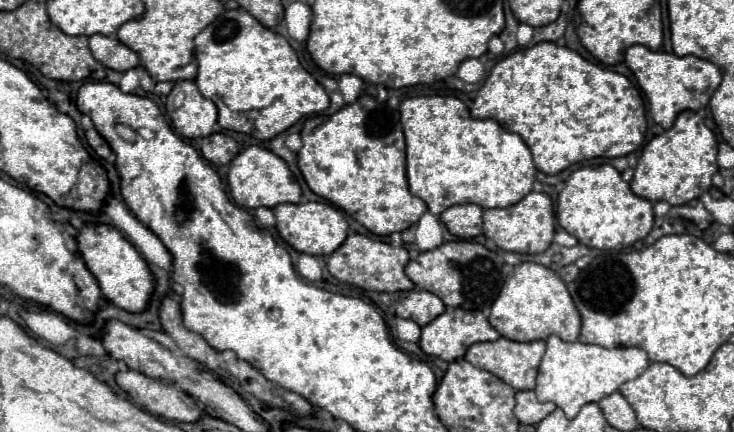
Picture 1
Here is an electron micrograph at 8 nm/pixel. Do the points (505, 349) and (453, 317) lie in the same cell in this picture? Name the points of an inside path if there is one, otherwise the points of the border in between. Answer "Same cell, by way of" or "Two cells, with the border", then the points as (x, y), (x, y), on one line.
Two cells, with the border (463, 359), (468, 348), (472, 347), (472, 344), (494, 341), (501, 337)

